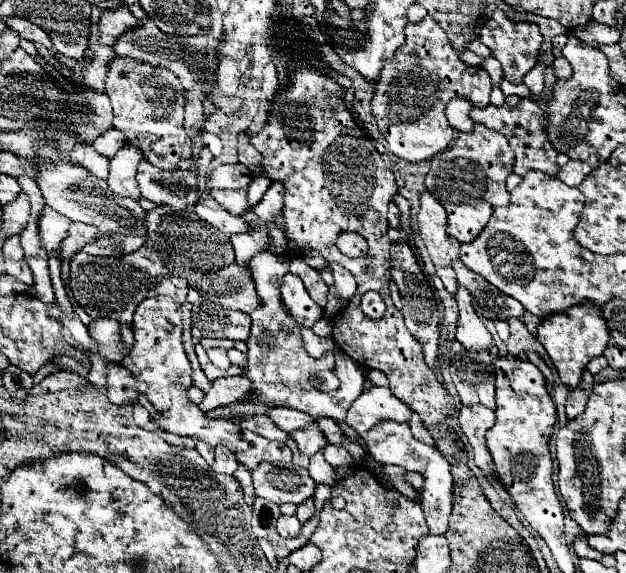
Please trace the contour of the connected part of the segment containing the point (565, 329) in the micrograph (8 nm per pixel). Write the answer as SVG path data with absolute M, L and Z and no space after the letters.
M573 306L573 310L543 318L537 328L537 340L543 344L553 366L557 368L561 384L575 388L581 382L581 374L589 360L601 356L607 348L609 332L605 320L601 318L601 310L593 310L593 306Z

